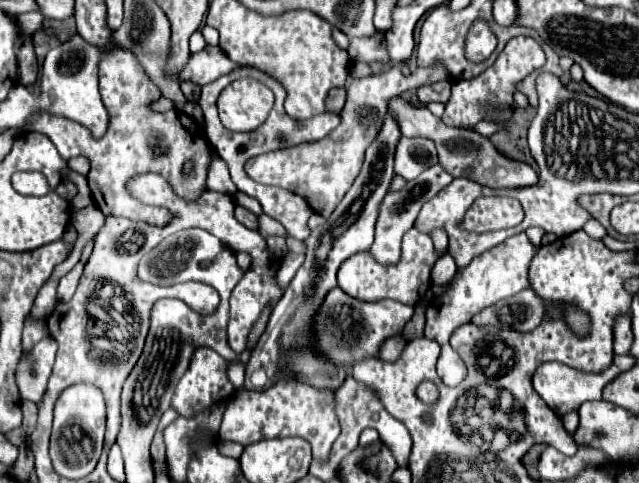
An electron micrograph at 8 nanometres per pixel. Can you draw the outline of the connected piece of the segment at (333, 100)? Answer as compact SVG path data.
M339 87L339 89L333 89L333 91L329 91L329 97L327 97L327 111L331 111L331 113L339 113L341 111L341 107L345 105L345 99L347 99L347 91L345 91L345 87Z

